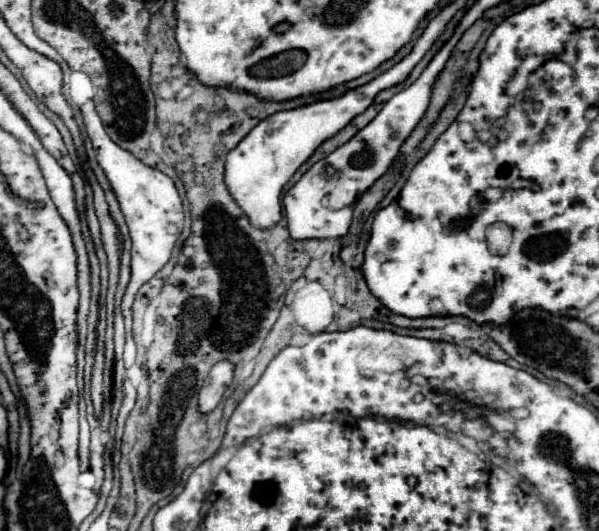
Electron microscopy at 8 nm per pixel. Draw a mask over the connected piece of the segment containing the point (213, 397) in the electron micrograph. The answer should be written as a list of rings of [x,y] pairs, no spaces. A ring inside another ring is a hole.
[[[218,362],[212,366],[204,386],[200,388],[200,412],[206,414],[220,404],[226,388],[232,382],[232,376],[234,376],[232,362]]]

